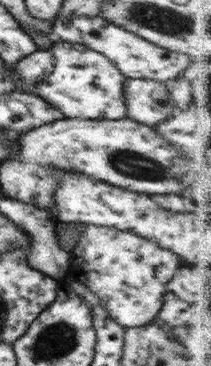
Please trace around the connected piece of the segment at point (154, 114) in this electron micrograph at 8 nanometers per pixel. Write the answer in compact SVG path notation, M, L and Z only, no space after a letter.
M127 78L123 94L126 100L127 118L135 122L155 128L172 116L174 106L166 83Z

